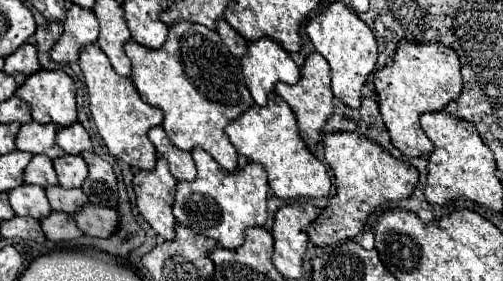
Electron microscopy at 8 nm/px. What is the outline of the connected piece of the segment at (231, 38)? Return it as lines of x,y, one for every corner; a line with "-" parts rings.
220,20
220,24
216,26
216,30
218,30
222,42
228,46
228,50
230,50
236,58
244,58
244,56
248,54
248,48
246,48
248,44
246,44
246,40
244,40
242,36
238,36
236,30
228,26
228,22

